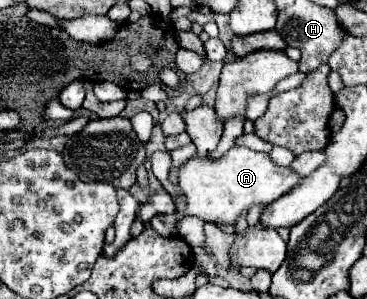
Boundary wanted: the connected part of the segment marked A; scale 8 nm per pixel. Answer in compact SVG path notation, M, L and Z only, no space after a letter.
M234 145L224 157L220 157L218 161L210 161L208 157L200 157L200 155L194 155L182 169L180 169L180 187L182 191L186 193L188 197L188 209L186 213L172 213L172 215L164 215L162 219L160 217L154 217L150 221L150 227L154 227L154 231L162 237L168 237L174 229L176 229L176 221L182 219L184 215L196 215L200 217L202 221L206 223L212 223L212 225L234 225L240 215L246 215L254 205L270 205L272 201L280 199L282 195L290 193L298 183L302 183L304 177L294 173L290 167L282 167L278 163L274 163L270 159L268 153L258 153L258 151L252 151L248 147L240 147L240 145Z

